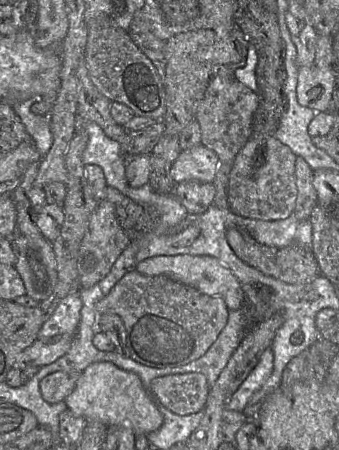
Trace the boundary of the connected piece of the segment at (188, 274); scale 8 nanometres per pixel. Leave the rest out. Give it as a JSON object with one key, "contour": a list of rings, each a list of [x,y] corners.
{"contour":[[[211,256],[153,257],[138,263],[135,271],[143,275],[163,275],[174,281],[191,286],[205,295],[222,297],[229,311],[240,309],[245,304],[245,296],[240,282],[228,268]]]}

